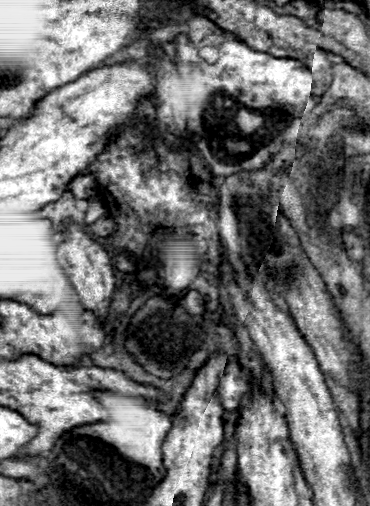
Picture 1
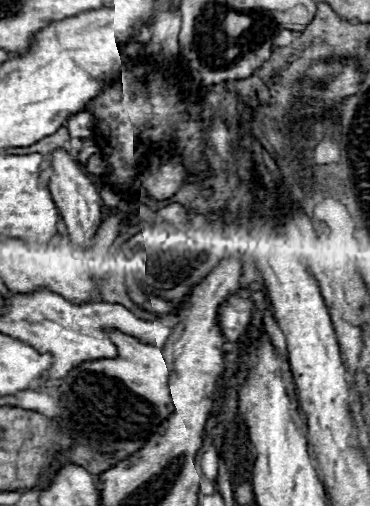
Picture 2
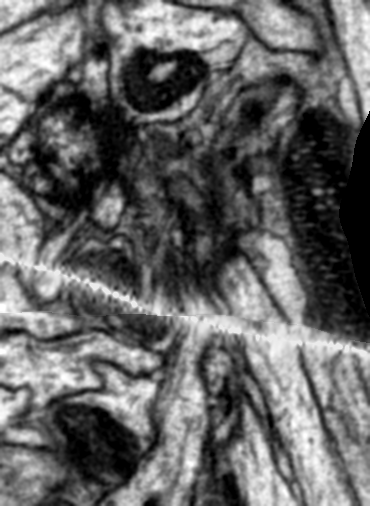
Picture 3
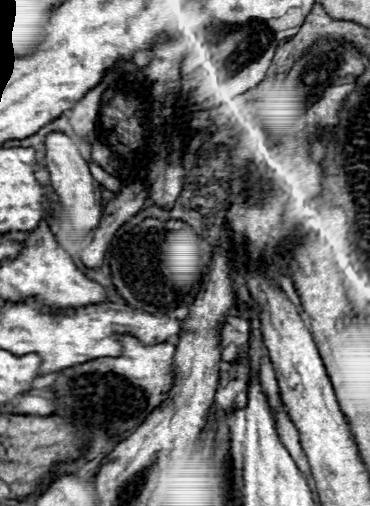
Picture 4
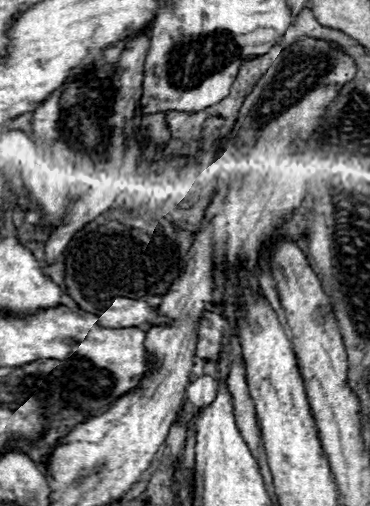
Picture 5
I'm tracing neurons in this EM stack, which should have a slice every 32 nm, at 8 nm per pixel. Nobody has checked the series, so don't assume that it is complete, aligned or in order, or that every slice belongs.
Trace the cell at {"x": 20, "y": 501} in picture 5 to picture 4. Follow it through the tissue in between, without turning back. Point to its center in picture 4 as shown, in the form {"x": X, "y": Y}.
{"x": 64, "y": 502}

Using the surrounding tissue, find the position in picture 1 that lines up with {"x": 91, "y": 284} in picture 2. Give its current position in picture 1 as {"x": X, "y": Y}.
{"x": 84, "y": 350}

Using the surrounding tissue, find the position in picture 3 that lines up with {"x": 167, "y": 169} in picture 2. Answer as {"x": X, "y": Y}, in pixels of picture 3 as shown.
{"x": 109, "y": 201}

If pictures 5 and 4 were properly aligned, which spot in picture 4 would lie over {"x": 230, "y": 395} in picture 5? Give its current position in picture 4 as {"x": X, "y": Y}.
{"x": 263, "y": 400}

